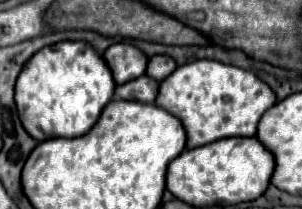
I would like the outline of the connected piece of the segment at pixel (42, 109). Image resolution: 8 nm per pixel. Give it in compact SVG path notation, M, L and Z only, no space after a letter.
M58 42L54 46L42 48L24 64L24 72L20 72L20 80L16 82L16 108L20 108L20 120L24 120L24 128L38 142L50 138L78 138L84 136L100 118L104 106L112 100L116 90L116 82L112 80L112 72L108 64L104 64L102 54L98 54L88 42Z

